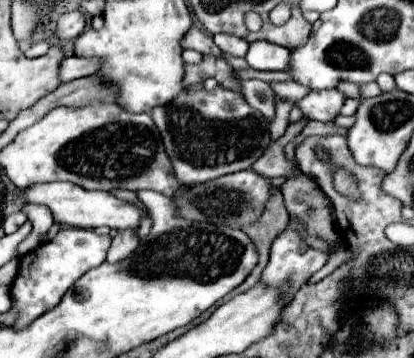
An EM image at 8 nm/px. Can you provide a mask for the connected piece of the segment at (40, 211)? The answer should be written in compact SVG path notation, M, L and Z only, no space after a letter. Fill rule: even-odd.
M26 204L22 210L26 210L28 220L32 222L32 232L28 234L28 238L18 246L18 258L26 256L26 252L34 250L40 242L40 238L48 232L48 228L54 224L52 214L46 206L38 206L38 204Z

